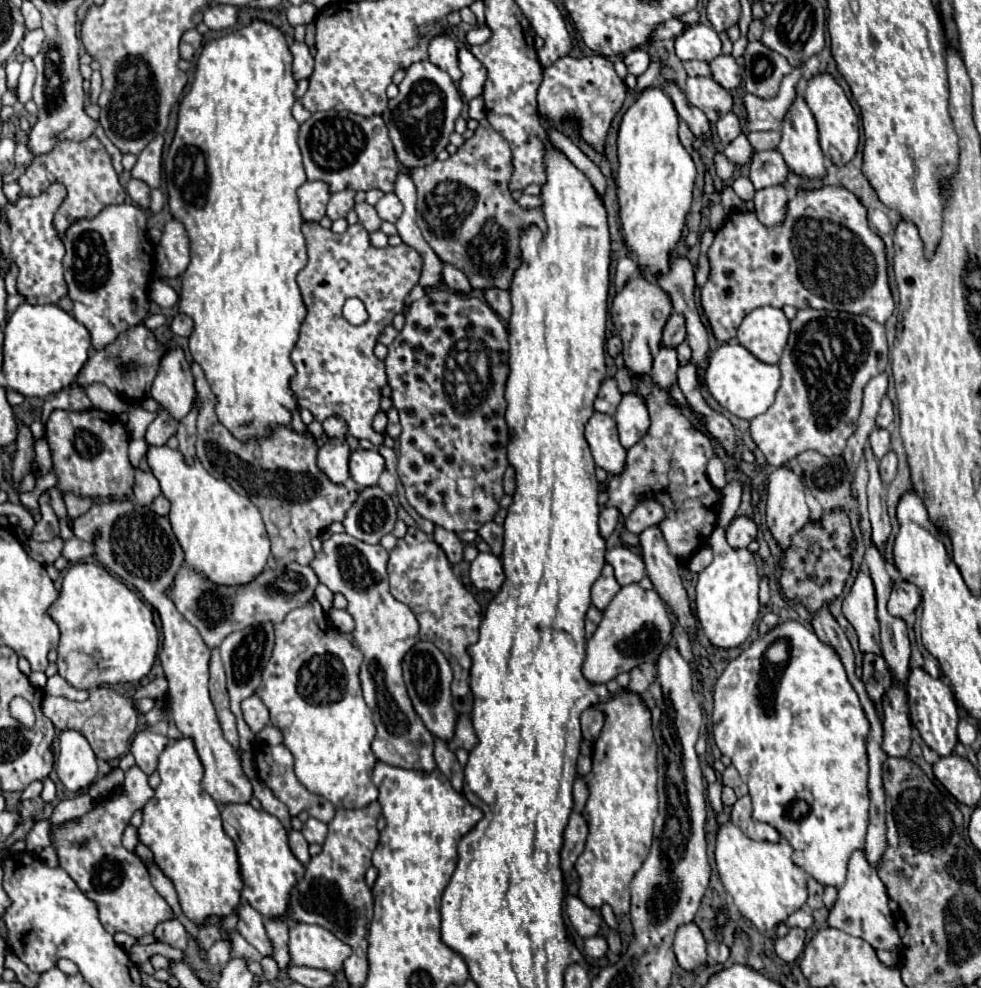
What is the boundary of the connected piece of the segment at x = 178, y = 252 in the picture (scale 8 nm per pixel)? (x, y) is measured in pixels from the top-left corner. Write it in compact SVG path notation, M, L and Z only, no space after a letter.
M171 219L165 229L163 237L156 246L155 276L159 279L177 277L189 265L189 237L185 227Z

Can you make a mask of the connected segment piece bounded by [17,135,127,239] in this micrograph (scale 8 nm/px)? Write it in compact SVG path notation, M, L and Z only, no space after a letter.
M91 135L83 141L69 141L59 139L59 143L45 155L39 155L33 159L33 163L25 169L25 173L17 179L21 187L21 195L35 197L41 195L51 183L63 183L67 189L67 197L57 209L57 215L53 219L57 235L63 239L67 227L75 223L75 219L93 219L103 207L107 205L119 205L125 201L127 193L119 183L119 175L115 173L111 165L111 155L105 151L103 143Z

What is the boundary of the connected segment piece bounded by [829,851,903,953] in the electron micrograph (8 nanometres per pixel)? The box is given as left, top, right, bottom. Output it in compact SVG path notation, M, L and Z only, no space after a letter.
M857 851L849 859L847 881L839 889L835 907L829 913L829 925L835 929L841 929L853 937L865 939L873 949L885 949L891 953L901 953L901 949L903 949L901 937L895 929L895 919L887 907L887 901L889 901L889 897L887 897L883 881L879 879L877 871L867 863L865 853Z

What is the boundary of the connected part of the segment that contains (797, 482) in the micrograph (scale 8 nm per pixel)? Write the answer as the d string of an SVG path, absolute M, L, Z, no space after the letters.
M777 467L767 487L767 527L781 549L787 549L791 535L809 521L805 479L791 467Z

